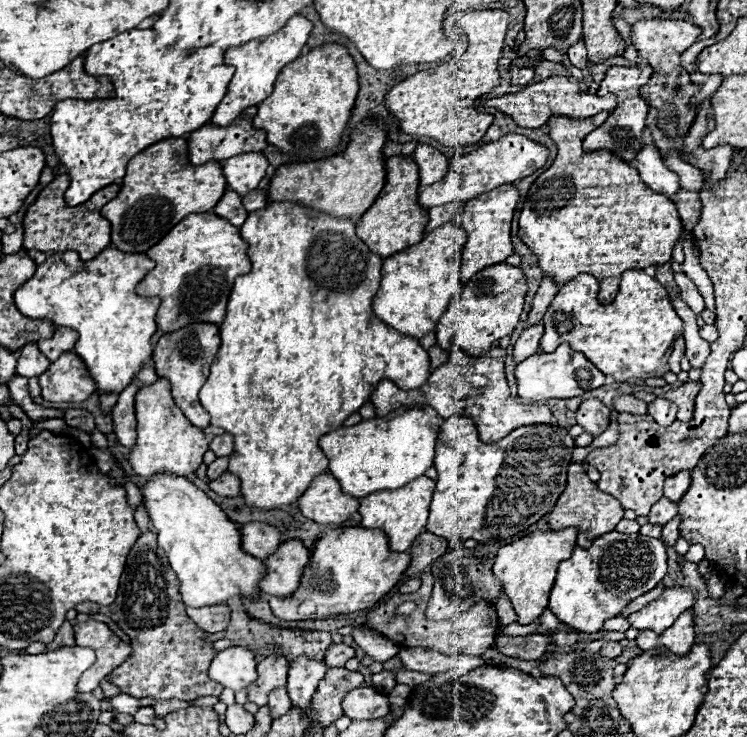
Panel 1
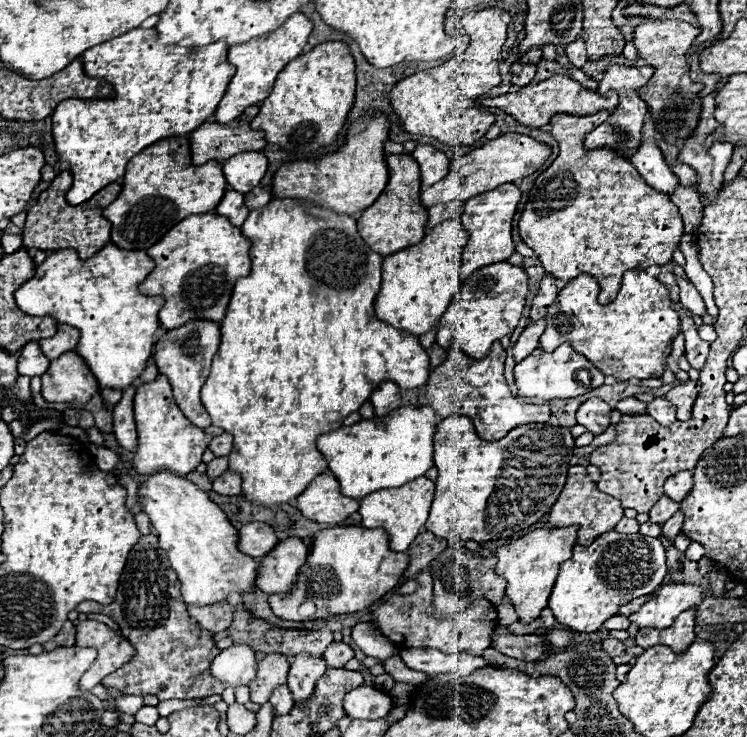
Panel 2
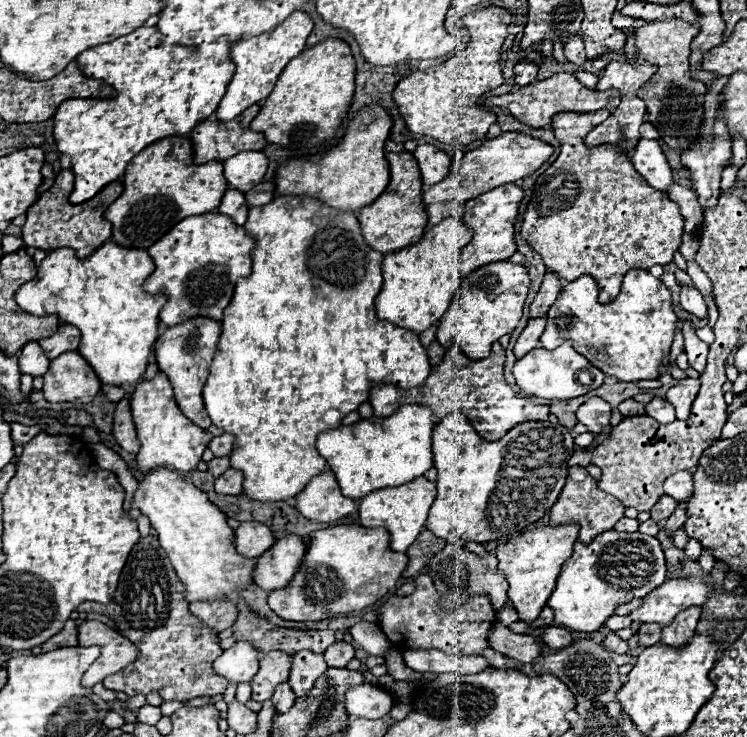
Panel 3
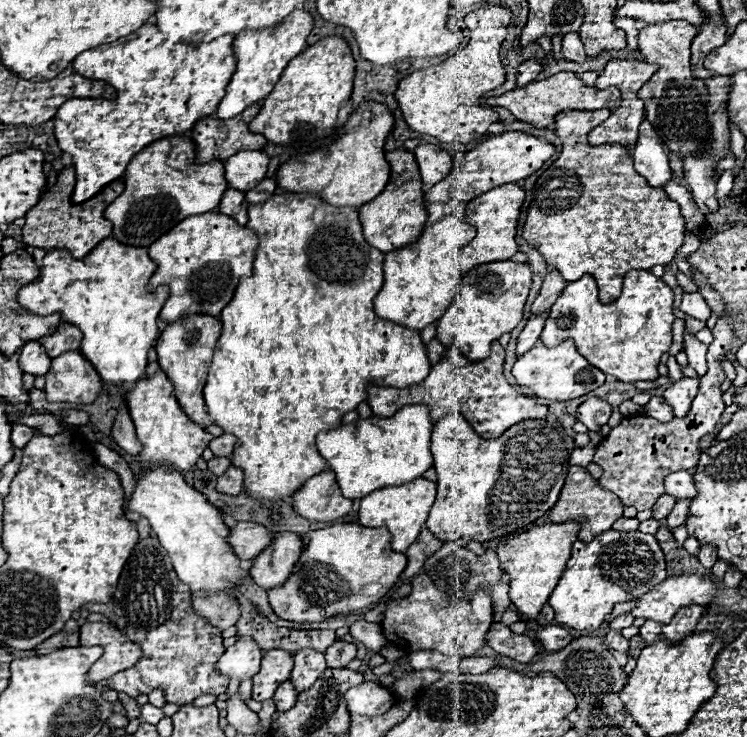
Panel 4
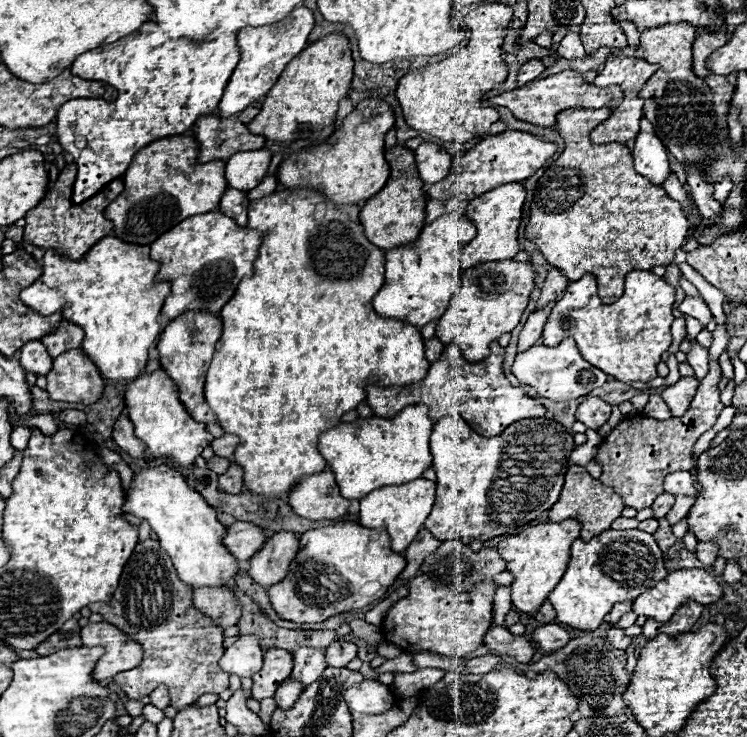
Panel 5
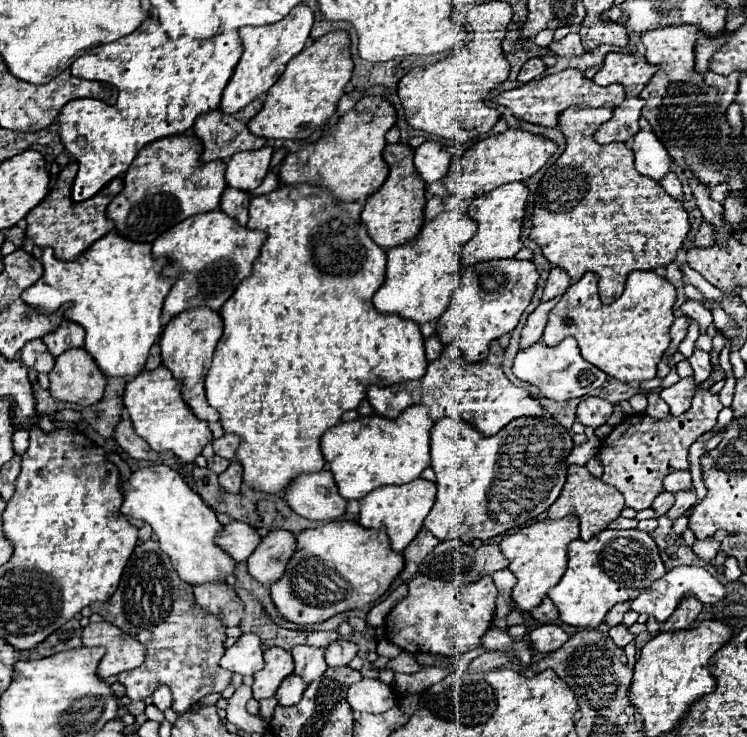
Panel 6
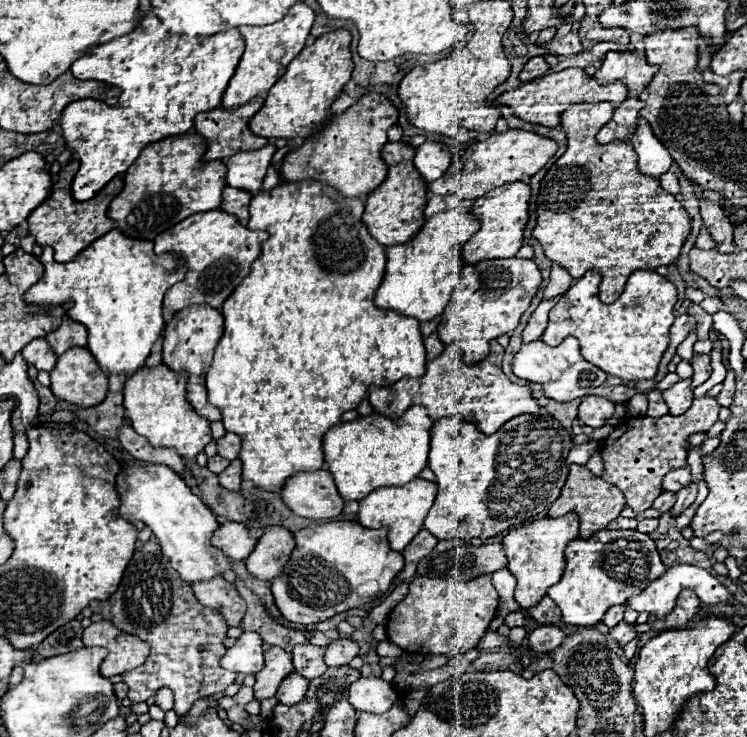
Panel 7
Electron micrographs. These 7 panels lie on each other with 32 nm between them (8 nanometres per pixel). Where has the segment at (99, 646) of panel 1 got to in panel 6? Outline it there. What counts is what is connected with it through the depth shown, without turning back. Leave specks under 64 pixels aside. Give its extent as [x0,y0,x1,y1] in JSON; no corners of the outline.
[82,622,146,678]

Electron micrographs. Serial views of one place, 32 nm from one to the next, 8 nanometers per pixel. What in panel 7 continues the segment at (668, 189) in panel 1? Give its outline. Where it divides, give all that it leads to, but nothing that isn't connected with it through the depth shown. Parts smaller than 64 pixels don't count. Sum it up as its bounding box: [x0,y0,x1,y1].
[630,124,672,178]

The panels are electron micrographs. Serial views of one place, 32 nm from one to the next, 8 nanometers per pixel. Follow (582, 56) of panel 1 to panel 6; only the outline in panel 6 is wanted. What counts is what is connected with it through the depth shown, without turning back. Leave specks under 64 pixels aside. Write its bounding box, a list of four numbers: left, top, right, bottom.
[548,32,584,58]

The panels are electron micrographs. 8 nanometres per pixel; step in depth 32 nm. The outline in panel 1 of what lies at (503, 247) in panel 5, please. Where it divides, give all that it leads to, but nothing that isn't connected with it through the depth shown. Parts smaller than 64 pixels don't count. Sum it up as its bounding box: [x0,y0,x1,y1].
[456,184,518,282]

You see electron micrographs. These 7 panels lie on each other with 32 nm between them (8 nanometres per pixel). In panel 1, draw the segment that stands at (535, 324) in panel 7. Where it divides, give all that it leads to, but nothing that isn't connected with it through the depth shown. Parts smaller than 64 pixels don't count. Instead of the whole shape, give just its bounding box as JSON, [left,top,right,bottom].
[514,322,544,362]

